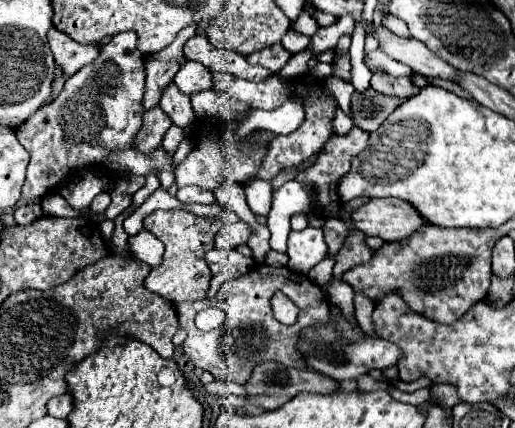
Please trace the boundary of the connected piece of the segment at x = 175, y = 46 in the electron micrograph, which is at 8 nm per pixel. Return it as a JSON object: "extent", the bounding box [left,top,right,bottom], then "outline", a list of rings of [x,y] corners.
{"extent":[145,24,197,110],"outline":[[[191,24],[189,28],[183,28],[167,48],[145,56],[145,70],[147,70],[145,108],[147,110],[159,104],[161,90],[165,88],[165,84],[169,84],[175,78],[175,74],[183,66],[183,62],[185,62],[183,46],[195,34],[195,28],[197,28],[195,24]]]}

